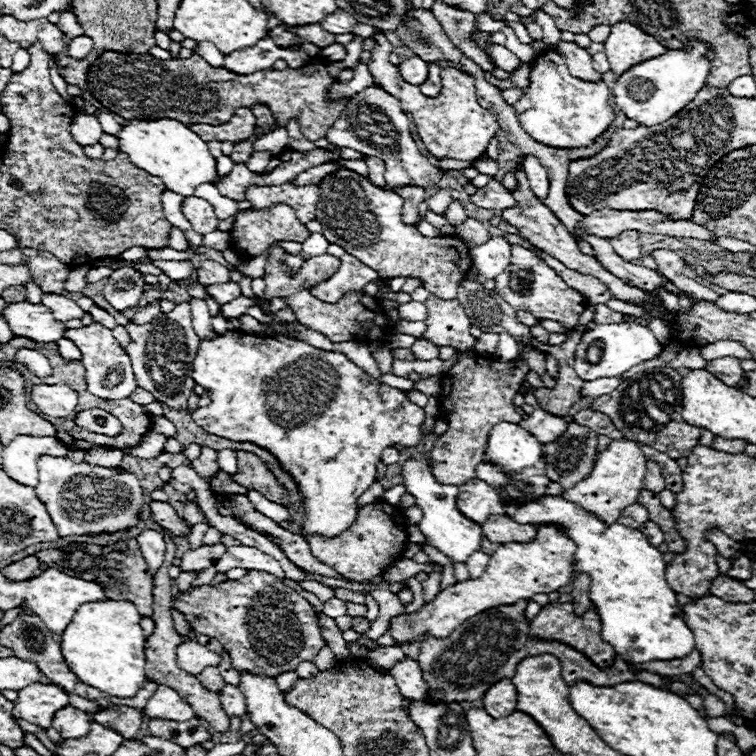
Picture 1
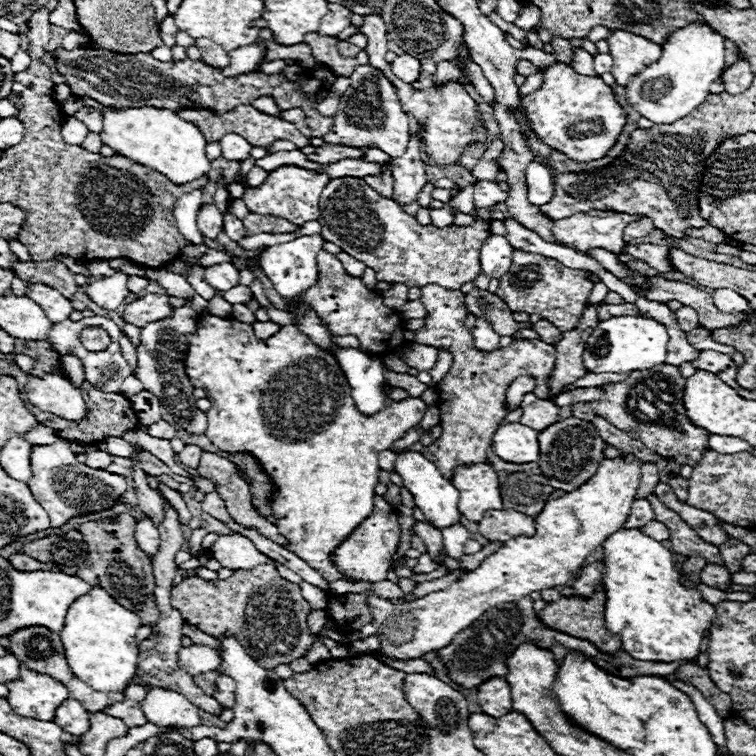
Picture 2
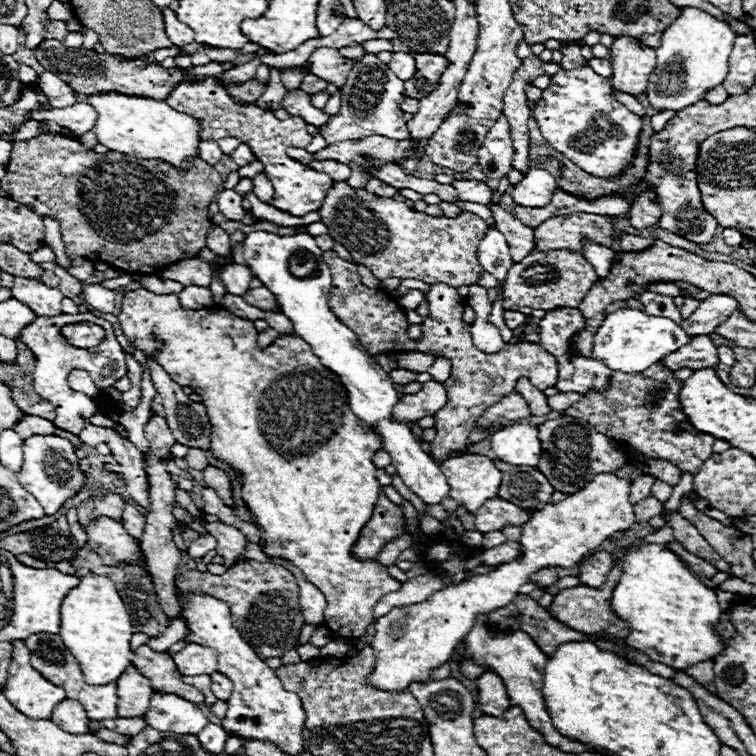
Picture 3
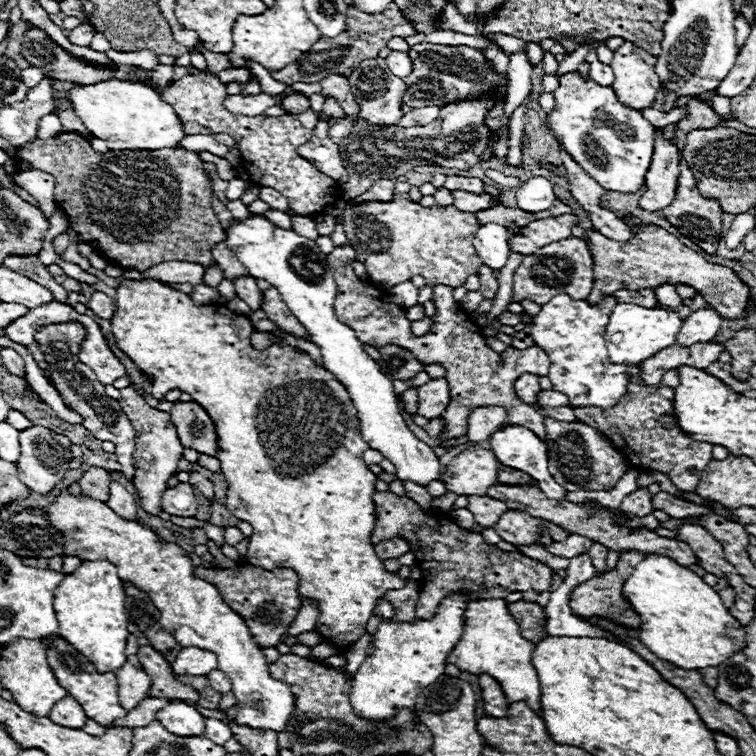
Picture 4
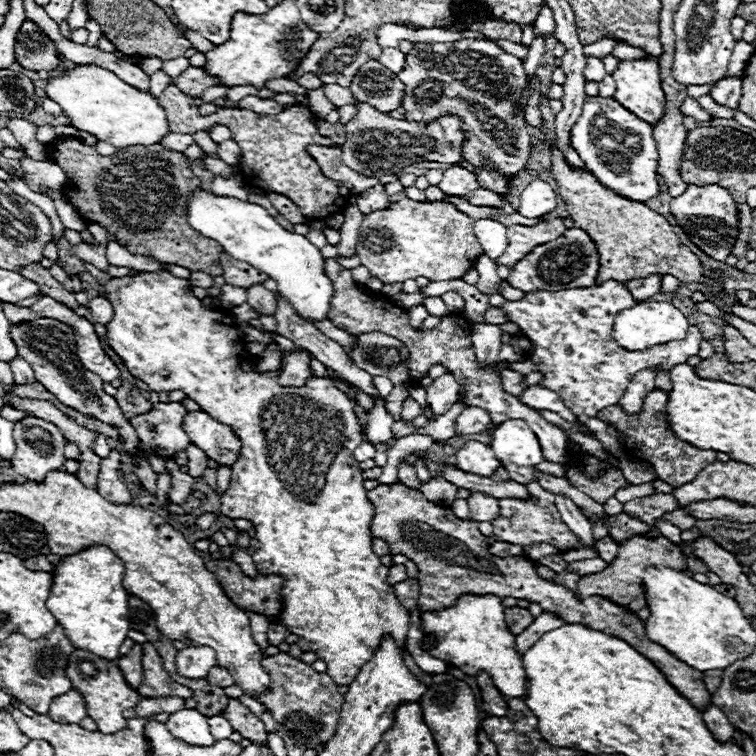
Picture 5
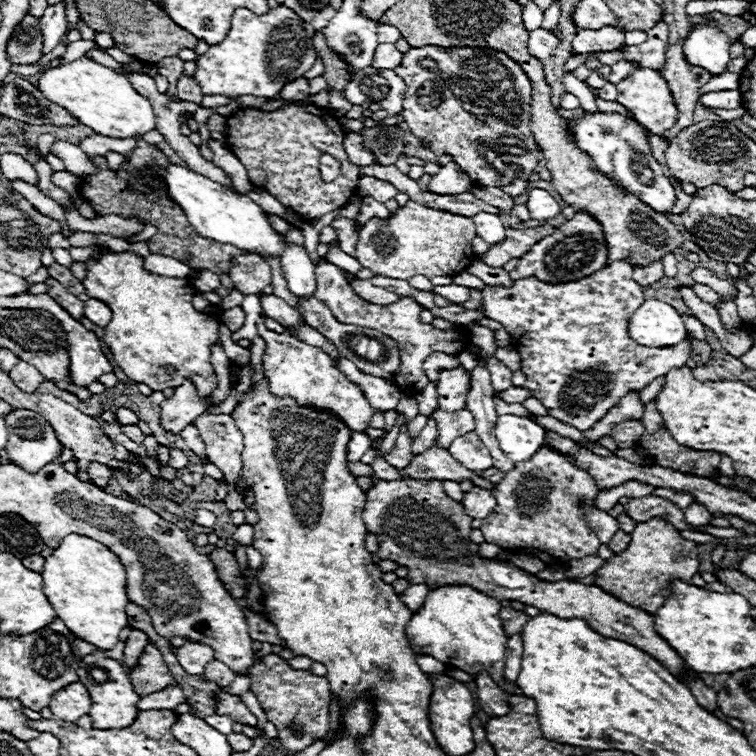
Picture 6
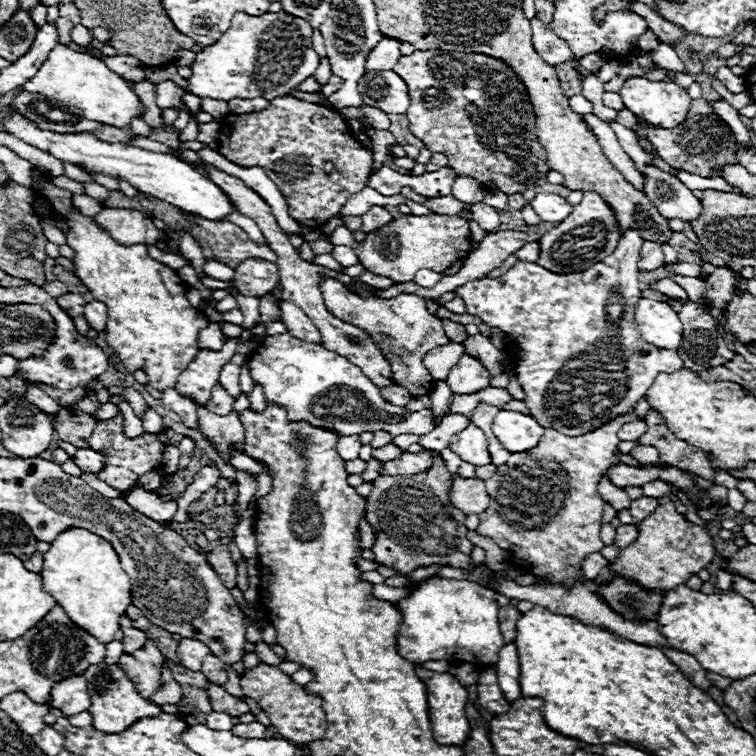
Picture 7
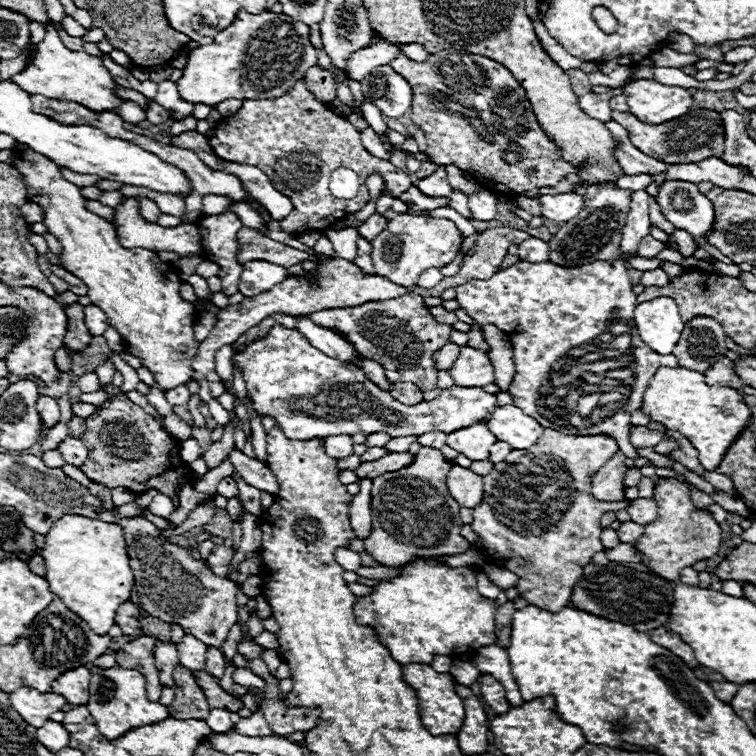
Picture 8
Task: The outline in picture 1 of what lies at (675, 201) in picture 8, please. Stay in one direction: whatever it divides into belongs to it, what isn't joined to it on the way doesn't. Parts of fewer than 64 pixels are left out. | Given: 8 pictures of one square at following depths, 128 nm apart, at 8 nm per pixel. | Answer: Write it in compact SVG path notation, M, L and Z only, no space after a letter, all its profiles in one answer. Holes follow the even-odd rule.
M548 50L530 64L530 88L514 104L518 118L534 140L552 148L584 148L594 142L614 122L610 88L600 82L574 78L556 50Z

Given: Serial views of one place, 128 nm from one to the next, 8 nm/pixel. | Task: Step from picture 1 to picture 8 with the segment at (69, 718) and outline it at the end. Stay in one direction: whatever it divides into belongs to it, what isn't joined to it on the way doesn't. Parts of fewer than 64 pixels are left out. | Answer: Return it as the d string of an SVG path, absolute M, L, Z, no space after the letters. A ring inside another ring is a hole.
M86 666L74 668L54 680L52 692L62 694L68 700L68 704L86 704L90 696L88 692L90 678L92 678L92 672Z

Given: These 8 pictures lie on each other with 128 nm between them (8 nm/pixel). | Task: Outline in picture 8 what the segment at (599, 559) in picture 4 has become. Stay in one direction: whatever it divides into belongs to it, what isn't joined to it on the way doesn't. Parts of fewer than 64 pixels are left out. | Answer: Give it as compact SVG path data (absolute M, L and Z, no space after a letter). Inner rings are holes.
M624 522L618 528L618 538L620 542L626 542L626 544L636 544L642 534L644 534L644 526L634 524L634 522Z

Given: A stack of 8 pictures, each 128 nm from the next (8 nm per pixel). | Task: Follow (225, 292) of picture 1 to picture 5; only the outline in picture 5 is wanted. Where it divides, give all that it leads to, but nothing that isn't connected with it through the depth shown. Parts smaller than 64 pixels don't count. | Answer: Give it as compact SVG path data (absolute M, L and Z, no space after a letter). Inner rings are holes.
M276 296L276 300L278 300L278 310L276 310L274 318L276 318L276 322L278 322L278 330L276 330L276 332L278 332L280 336L284 336L284 338L292 340L296 346L300 346L300 348L308 350L308 352L310 352L316 360L320 360L326 368L332 368L334 372L338 372L346 382L354 384L354 386L356 386L356 388L360 388L364 394L368 394L368 396L380 396L378 388L374 386L374 376L370 376L368 372L364 372L362 368L358 368L352 360L348 360L346 350L344 350L338 342L330 340L330 338L328 338L328 336L324 336L318 328L314 328L310 322L302 320L300 316L296 316L294 308L292 308L290 304L286 304L286 300L284 300L284 298Z

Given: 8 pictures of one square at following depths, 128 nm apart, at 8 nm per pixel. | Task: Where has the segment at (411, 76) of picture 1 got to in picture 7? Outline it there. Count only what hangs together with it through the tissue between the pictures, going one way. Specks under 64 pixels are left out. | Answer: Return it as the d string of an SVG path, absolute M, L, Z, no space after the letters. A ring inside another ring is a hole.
M384 38L380 40L368 54L366 58L366 70L368 72L378 72L378 70L386 70L386 68L394 68L394 64L400 58L400 50L398 50L400 42L394 38Z

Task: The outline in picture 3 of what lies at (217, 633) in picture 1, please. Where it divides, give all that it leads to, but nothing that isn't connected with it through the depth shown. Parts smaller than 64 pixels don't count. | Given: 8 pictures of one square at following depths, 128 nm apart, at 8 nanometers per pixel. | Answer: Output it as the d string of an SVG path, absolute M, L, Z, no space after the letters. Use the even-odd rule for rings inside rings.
M242 562L234 568L228 568L224 574L216 576L210 572L190 570L176 578L176 588L182 592L210 592L218 596L218 600L230 604L230 612L234 612L234 624L250 644L254 644L258 656L262 660L270 656L282 656L286 650L296 648L296 640L300 636L300 628L304 624L302 610L298 604L300 588L290 570L280 564L270 562Z

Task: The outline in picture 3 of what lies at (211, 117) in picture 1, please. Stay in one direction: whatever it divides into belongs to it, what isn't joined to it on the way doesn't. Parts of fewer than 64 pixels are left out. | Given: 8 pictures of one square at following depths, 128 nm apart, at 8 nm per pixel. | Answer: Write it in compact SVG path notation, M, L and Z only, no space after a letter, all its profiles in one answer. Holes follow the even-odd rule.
M42 40L40 46L34 50L34 58L40 62L40 66L48 72L58 74L60 80L64 80L74 92L80 94L96 94L102 90L114 90L114 92L126 92L132 96L154 96L156 100L166 100L166 96L174 90L174 86L190 78L188 70L164 70L160 64L144 64L144 62L118 62L110 54L98 54L94 50L84 48L66 48L60 40ZM248 80L242 86L230 86L226 84L226 90L230 92L230 96L238 102L238 100L246 100L246 102L256 102L258 96L266 90L264 84L258 84L256 80Z

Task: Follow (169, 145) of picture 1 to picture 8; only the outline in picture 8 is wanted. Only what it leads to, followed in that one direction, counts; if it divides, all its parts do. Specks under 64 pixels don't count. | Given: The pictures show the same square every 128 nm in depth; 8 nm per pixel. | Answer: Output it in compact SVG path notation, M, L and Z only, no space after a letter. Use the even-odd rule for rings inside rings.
M48 28L46 32L48 34L44 36L42 42L32 44L32 46L36 46L36 56L28 62L28 66L22 72L12 76L12 82L16 82L28 94L42 94L46 98L78 102L78 104L82 104L86 108L92 108L94 112L118 110L122 98L118 98L112 92L114 80L112 80L110 72L102 66L100 58L90 56L86 52L68 50L62 44L56 28Z

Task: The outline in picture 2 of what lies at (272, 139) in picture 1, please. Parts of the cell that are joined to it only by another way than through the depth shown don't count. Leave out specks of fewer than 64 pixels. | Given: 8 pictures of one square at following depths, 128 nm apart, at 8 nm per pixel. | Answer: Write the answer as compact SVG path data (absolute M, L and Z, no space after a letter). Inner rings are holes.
M226 134L222 140L220 140L220 146L222 146L222 158L226 158L226 160L238 160L238 162L242 162L246 156L248 156L248 152L250 152L250 144L242 138L242 136L238 136L238 134Z

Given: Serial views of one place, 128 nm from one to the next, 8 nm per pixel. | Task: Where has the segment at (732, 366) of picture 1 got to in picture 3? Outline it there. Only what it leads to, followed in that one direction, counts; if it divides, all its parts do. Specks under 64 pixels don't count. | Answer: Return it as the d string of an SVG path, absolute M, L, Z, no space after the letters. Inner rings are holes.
M696 336L682 348L674 350L664 360L660 360L660 364L664 364L674 372L682 368L690 368L690 370L708 368L708 366L714 368L714 364L718 364L718 350L708 336Z

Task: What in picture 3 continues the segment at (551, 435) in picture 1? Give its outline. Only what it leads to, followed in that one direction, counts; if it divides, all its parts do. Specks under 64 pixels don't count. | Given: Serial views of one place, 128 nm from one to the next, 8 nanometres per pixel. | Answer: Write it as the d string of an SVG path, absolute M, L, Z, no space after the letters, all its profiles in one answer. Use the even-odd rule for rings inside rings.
M520 378L516 382L516 390L528 402L532 414L542 416L542 414L548 414L550 412L550 408L546 408L546 396L544 396L544 392L538 390L538 388L534 388L528 378Z

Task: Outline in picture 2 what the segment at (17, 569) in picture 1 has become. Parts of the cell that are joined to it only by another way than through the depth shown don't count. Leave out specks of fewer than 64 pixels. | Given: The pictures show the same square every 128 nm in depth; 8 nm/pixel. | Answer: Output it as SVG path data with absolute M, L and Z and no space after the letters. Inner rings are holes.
M12 554L8 560L10 560L10 564L12 564L14 568L18 568L18 570L22 570L22 572L28 572L28 570L30 570L30 572L32 572L32 570L44 570L44 568L46 568L46 564L34 560L34 558L26 556L26 554Z

